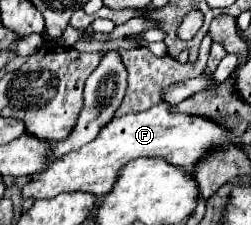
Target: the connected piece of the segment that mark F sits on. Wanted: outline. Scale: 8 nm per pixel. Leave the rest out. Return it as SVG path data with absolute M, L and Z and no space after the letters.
M159 103L141 113L129 113L129 115L111 119L91 143L53 161L45 173L29 181L21 189L21 197L51 199L63 191L85 191L99 197L111 191L119 169L131 159L163 157L173 165L181 165L183 169L193 169L193 165L199 159L211 153L211 145L215 141L233 141L233 139L235 139L235 133L231 129L225 129L205 117L177 115L169 105Z

